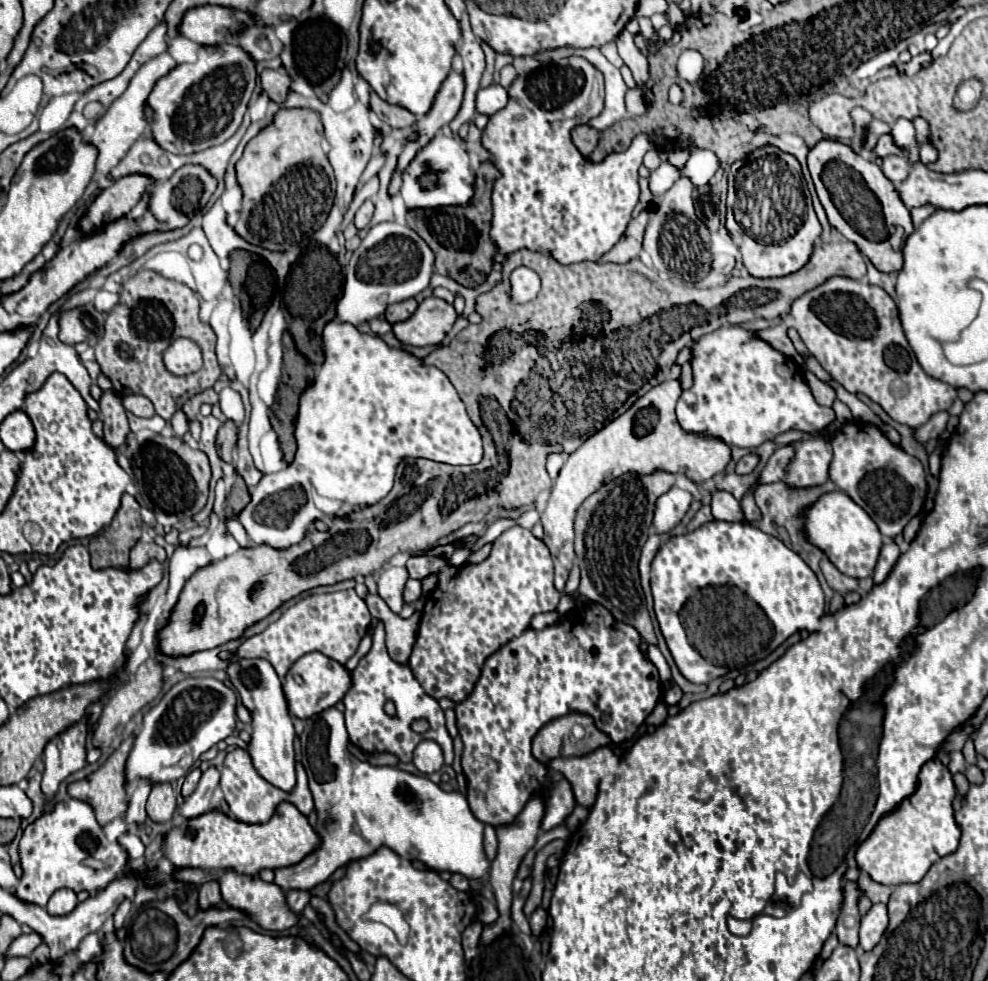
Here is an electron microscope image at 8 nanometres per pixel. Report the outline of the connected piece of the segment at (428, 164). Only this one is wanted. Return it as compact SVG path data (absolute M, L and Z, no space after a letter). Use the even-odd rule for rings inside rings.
M442 134L430 140L404 170L400 194L406 202L406 208L436 208L448 204L468 204L470 198L474 196L474 172L470 168L470 158L462 148L460 140ZM426 172L436 174L436 184L432 188L424 188L420 184L420 176L424 176ZM408 194L410 194L410 202L408 202Z

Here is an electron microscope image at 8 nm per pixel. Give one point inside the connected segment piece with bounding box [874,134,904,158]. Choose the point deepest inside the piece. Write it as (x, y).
(885, 146)

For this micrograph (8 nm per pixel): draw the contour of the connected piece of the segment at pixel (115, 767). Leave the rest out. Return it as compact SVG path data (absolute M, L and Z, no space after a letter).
M132 736L126 738L96 772L92 772L92 774L90 774L88 778L84 778L84 780L78 780L78 782L68 784L68 794L70 794L72 798L82 800L82 802L88 802L88 804L94 808L94 814L96 814L100 826L106 826L110 820L114 820L114 818L118 818L120 814L126 812L124 764L126 764L126 758L128 758L130 748L132 748Z

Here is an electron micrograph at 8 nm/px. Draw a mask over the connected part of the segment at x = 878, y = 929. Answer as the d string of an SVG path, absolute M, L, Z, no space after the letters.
M874 904L860 922L860 946L862 950L872 950L882 938L888 926L888 910L886 904Z

